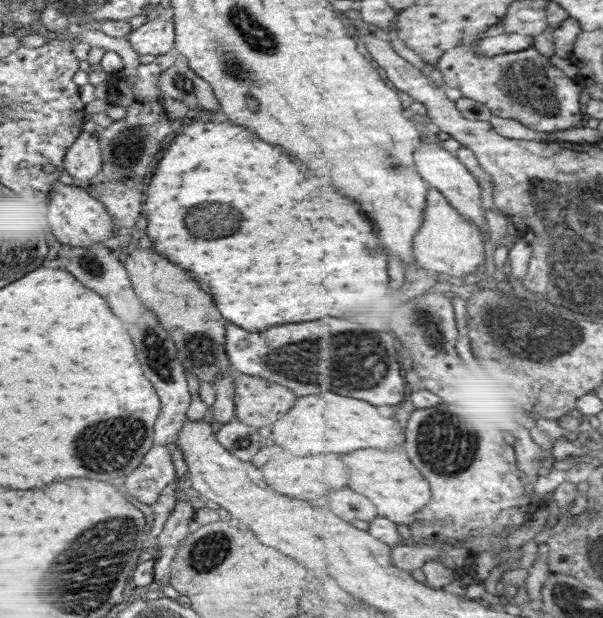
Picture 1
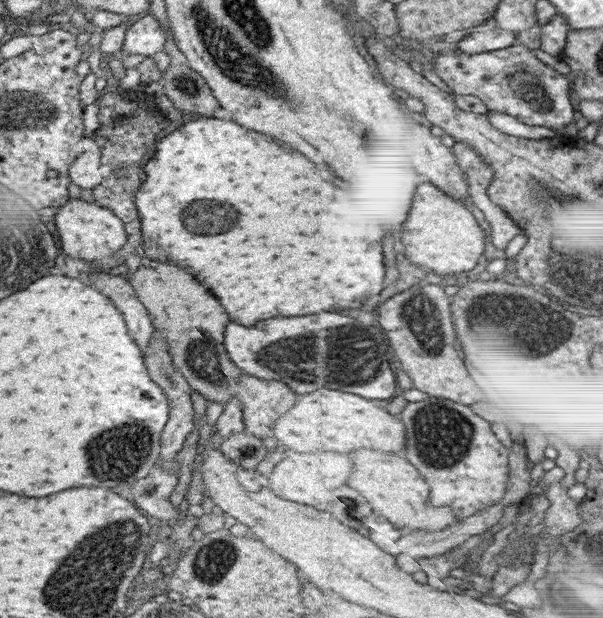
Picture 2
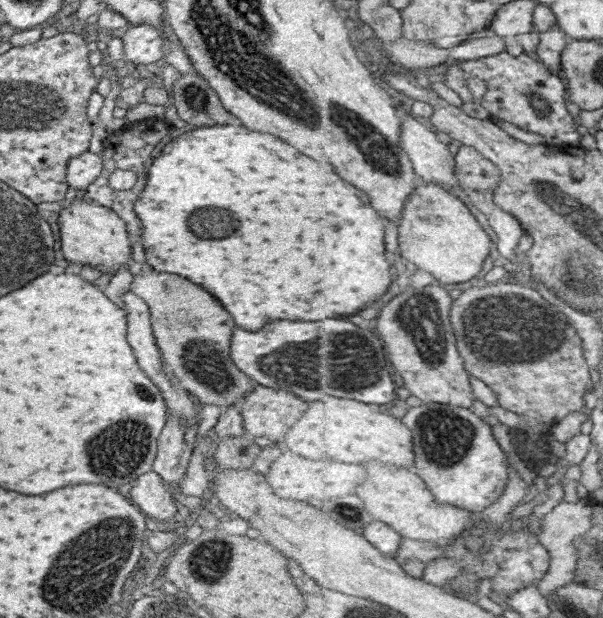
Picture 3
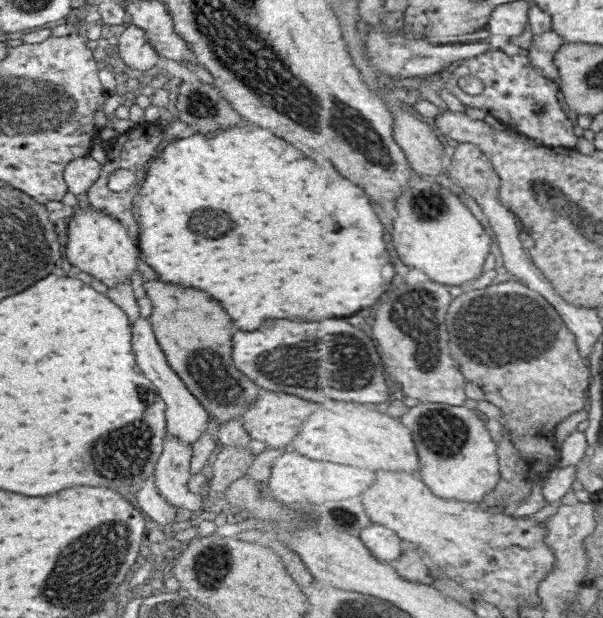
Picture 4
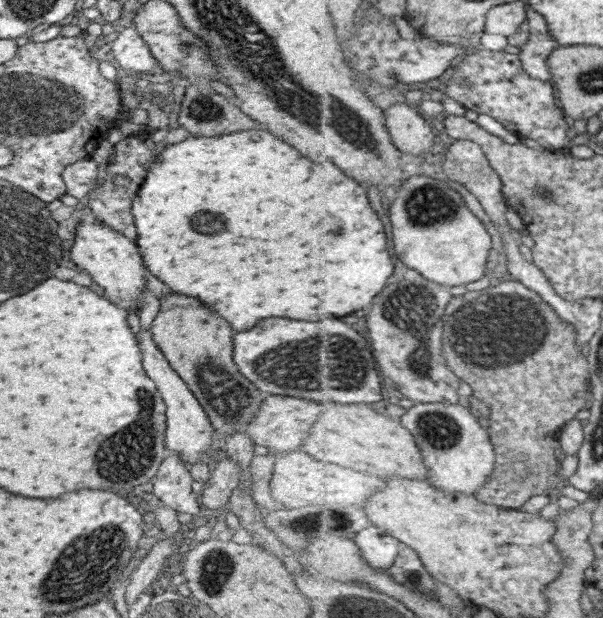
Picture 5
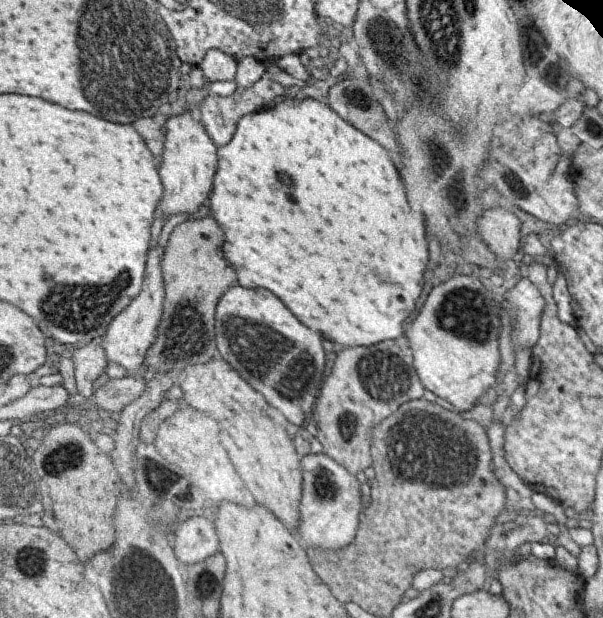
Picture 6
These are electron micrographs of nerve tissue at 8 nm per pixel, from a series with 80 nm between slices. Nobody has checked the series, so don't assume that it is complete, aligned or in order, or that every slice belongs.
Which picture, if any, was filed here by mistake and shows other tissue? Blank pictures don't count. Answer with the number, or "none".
none

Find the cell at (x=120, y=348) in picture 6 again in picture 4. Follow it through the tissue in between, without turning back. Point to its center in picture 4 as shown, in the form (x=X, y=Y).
(x=185, y=419)

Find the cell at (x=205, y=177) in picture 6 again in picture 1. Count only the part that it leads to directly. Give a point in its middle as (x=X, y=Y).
(x=75, y=217)

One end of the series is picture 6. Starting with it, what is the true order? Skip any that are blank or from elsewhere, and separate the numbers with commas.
6, 5, 4, 3, 2, 1

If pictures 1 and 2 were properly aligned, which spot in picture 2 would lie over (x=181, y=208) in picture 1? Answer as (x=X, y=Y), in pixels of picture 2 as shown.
(x=177, y=203)

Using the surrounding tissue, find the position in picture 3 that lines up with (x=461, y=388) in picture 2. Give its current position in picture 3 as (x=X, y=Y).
(x=465, y=393)

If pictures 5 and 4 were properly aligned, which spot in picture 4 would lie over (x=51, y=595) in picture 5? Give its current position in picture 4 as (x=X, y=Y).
(x=51, y=595)

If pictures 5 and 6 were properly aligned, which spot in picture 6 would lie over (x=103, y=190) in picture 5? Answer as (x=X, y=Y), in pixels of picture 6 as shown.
(x=229, y=89)

